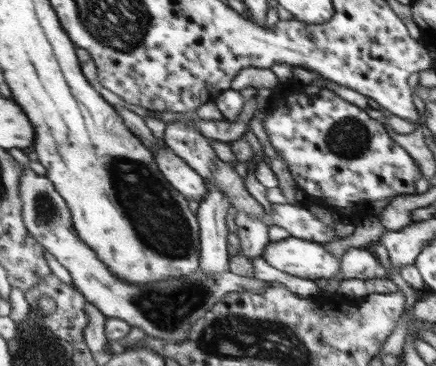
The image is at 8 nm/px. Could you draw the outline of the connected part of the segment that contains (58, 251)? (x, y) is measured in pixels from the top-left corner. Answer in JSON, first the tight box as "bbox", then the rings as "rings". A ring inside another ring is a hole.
{"bbox":[20,167,270,340],"rings":[[[30,167],[22,168],[20,178],[20,195],[23,199],[23,218],[26,228],[36,237],[36,240],[45,247],[55,259],[70,273],[74,285],[108,318],[118,318],[127,321],[130,325],[138,327],[150,337],[165,340],[185,340],[199,319],[202,319],[217,303],[224,299],[224,296],[234,291],[255,291],[262,293],[265,287],[270,287],[268,280],[256,279],[238,275],[229,271],[228,273],[209,273],[197,269],[192,275],[179,277],[178,279],[166,279],[146,285],[136,285],[120,279],[115,273],[108,269],[108,266],[100,261],[99,255],[86,242],[80,239],[76,227],[72,221],[71,208],[63,195],[55,188],[55,183],[45,175],[38,175]]]}

